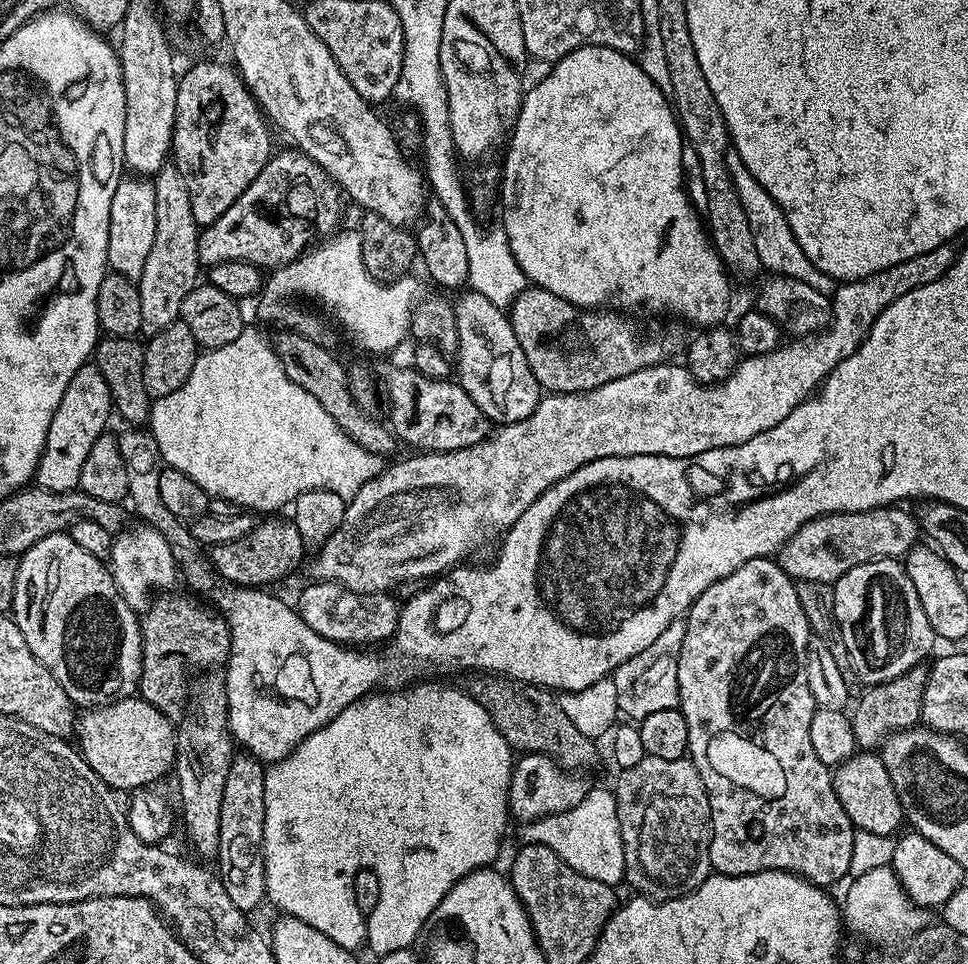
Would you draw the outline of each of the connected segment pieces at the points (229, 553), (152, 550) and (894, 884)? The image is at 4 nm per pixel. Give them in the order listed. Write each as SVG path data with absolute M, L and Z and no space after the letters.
M264 518L257 523L256 529L246 536L238 538L238 542L221 544L219 548L211 553L210 560L218 575L229 584L237 586L270 586L279 580L284 580L304 560L306 545L302 542L302 534L298 534L298 526L291 519L272 520L276 518Z
M139 526L140 528L125 527L113 539L110 553L110 571L122 598L130 607L144 610L153 603L155 588L168 590L172 583L178 580L178 565L166 538L157 528Z
M891 865L874 868L848 883L846 898L842 900L842 912L845 923L860 936L880 943L880 946L890 946L892 942L904 942L914 933L926 928L930 922L929 911L913 905L904 888L897 880Z

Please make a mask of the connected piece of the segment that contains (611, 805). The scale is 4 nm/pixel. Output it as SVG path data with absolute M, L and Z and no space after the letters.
M593 787L570 810L560 812L557 816L543 816L523 825L524 844L541 844L552 848L566 862L566 866L574 866L578 874L586 874L586 878L598 878L598 882L616 886L624 880L624 851L622 850L622 834L618 826L618 806L615 795L604 788Z

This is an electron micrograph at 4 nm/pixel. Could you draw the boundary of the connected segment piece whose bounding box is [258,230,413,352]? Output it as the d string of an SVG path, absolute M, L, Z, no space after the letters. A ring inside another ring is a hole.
M337 231L327 237L323 242L307 249L304 255L291 260L289 264L281 264L265 279L263 288L258 293L260 300L260 316L264 320L284 320L283 327L288 330L301 332L303 336L312 336L315 333L316 320L312 316L307 316L304 312L299 312L296 308L291 308L286 301L291 296L309 296L312 300L320 300L320 304L365 348L368 352L388 352L391 348L396 348L403 342L404 336L409 335L412 323L413 301L408 300L408 291L411 290L411 279L405 278L395 280L393 284L384 284L376 280L366 270L362 262L362 238L359 231L344 232Z

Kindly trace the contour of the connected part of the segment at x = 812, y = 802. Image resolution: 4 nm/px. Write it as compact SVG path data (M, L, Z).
M754 558L734 574L711 584L697 598L686 613L684 637L678 654L678 694L680 695L680 713L686 718L688 727L687 755L694 762L698 774L704 783L704 789L712 811L712 841L710 842L710 862L713 869L722 876L745 876L762 870L782 870L803 876L813 884L829 886L847 877L850 870L850 854L853 853L854 838L857 829L853 828L838 794L834 794L832 772L829 765L818 762L814 754L814 745L810 743L810 718L814 718L817 705L811 697L806 676L806 662L810 643L810 629L806 614L798 602L796 581L780 569L779 563L772 558Z

